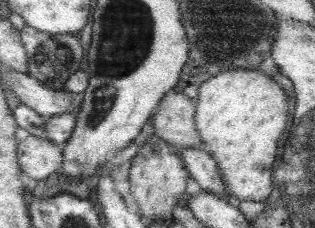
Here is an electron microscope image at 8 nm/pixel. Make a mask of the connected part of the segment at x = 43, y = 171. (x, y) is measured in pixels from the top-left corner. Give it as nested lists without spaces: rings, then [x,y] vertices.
[[[28,135],[16,143],[16,160],[19,169],[35,183],[55,173],[62,162],[61,147],[47,138]]]

